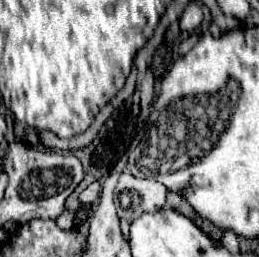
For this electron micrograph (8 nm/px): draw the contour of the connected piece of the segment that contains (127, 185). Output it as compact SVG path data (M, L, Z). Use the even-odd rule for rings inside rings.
M121 173L119 183L115 187L117 215L119 215L119 219L131 223L141 213L155 213L155 211L163 209L165 197L167 197L167 187L161 185L159 181L153 181L153 179L137 179L131 173ZM121 191L131 191L133 193L133 209L131 211L125 211L119 205L119 193Z

